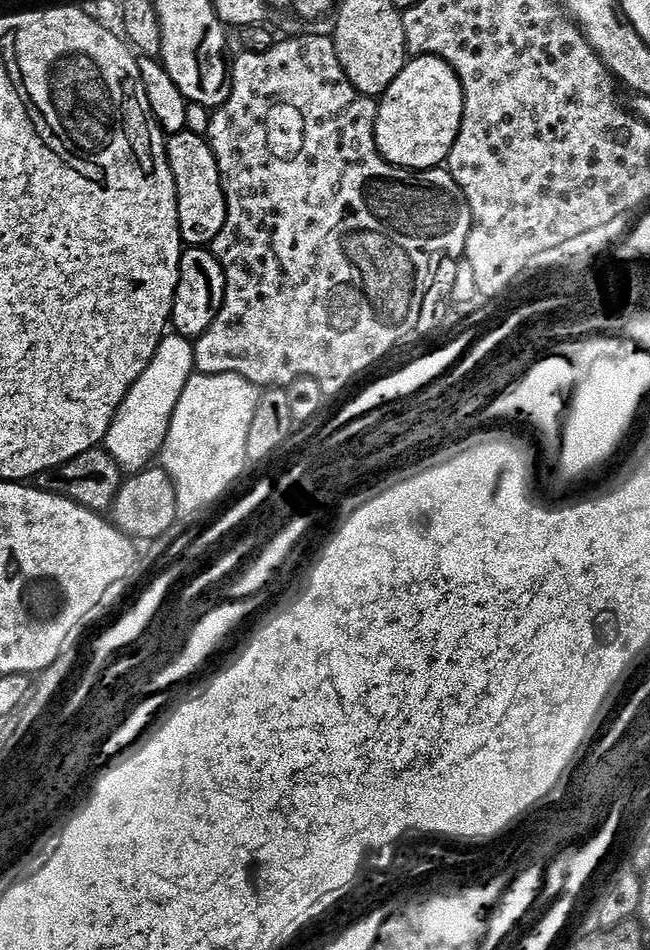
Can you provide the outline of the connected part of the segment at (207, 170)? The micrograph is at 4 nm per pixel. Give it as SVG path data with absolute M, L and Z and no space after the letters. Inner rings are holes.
M187 130L169 135L168 161L176 183L176 201L178 202L178 222L180 238L188 246L208 246L218 238L226 222L226 198L220 181L218 162L212 148L203 136L196 136Z

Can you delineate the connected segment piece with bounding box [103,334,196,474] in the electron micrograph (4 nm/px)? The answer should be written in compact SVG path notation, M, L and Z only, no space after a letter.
M165 335L154 358L146 370L142 370L121 402L110 430L104 435L103 447L125 473L143 472L159 457L160 447L166 442L166 434L178 406L178 398L182 398L182 390L186 390L186 382L194 375L195 366L196 350L193 341L186 336Z

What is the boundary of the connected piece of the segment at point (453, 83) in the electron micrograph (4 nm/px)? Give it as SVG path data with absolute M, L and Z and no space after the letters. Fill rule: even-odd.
M436 56L409 59L383 96L374 121L374 143L380 155L396 168L427 170L441 167L460 133L464 91L456 72Z

